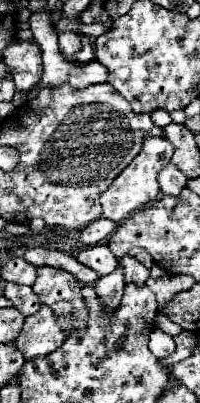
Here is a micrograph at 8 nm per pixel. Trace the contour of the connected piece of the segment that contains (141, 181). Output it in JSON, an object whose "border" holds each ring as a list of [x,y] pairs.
{"border":[[[146,135],[144,137],[144,145],[140,155],[134,157],[134,161],[112,181],[112,185],[108,187],[108,191],[102,195],[102,217],[120,223],[122,219],[126,219],[132,211],[152,203],[158,199],[160,195],[160,187],[158,187],[158,171],[170,163],[172,157],[172,143],[166,141],[164,137],[154,137],[154,135]]]}

